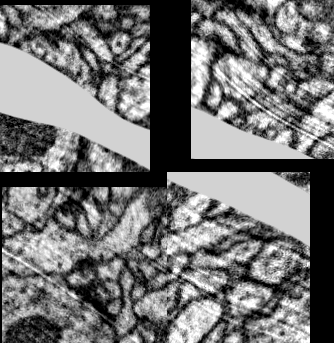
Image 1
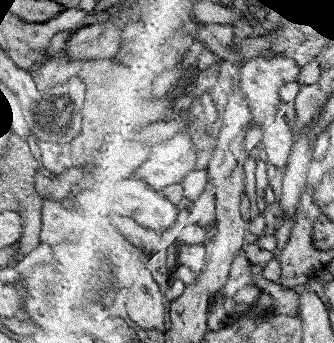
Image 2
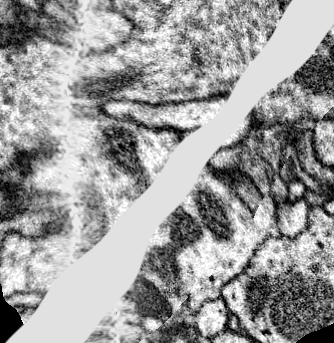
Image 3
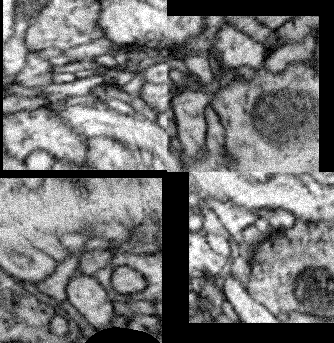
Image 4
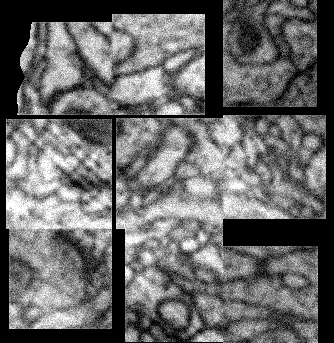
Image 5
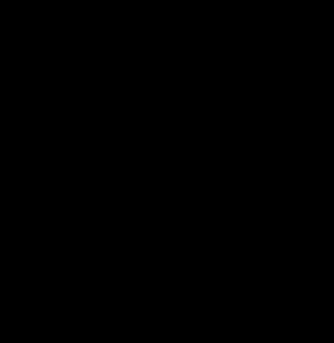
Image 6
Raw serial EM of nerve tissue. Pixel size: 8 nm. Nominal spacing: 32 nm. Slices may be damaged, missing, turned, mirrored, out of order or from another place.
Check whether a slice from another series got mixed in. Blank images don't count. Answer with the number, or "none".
3

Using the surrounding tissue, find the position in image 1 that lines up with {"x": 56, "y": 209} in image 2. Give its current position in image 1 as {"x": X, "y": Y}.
{"x": 94, "y": 24}

